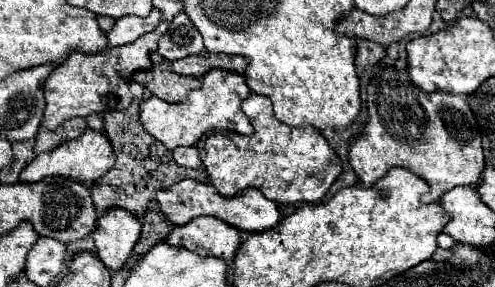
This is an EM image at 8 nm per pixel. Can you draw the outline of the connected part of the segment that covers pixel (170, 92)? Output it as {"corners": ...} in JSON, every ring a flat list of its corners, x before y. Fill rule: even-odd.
{"corners":[[157,64,151,70,135,72,133,78,165,102,183,102,189,90,201,88,201,80,191,76,177,76,175,72,169,72,167,64]]}

